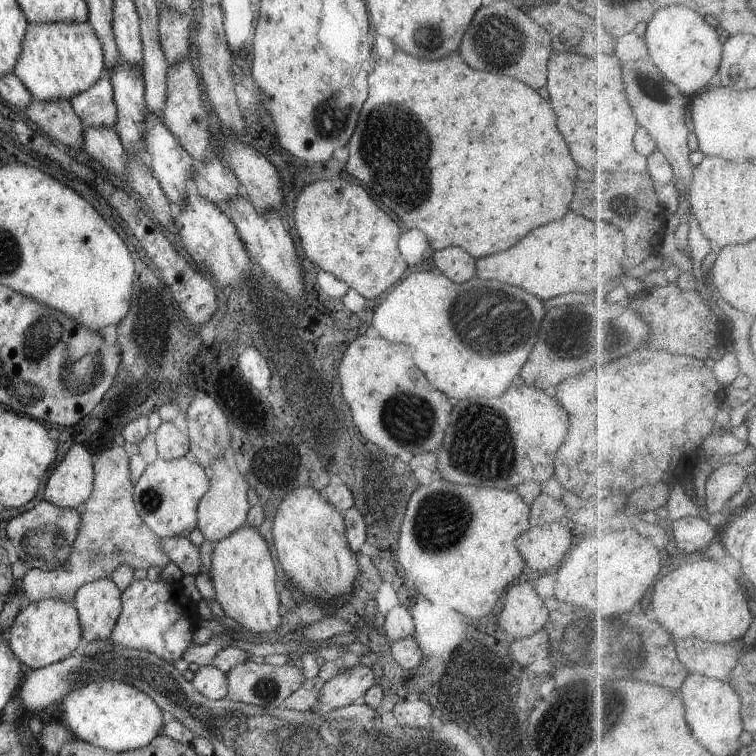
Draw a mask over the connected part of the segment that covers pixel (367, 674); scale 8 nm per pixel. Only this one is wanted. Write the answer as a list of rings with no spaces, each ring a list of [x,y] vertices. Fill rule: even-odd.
[[[354,665],[321,685],[319,699],[323,710],[331,711],[362,701],[374,684],[374,672],[368,666]]]

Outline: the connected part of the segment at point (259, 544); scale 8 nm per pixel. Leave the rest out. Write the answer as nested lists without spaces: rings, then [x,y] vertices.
[[[248,524],[234,530],[228,538],[214,543],[210,578],[216,594],[216,602],[220,604],[226,617],[240,624],[246,630],[268,634],[277,631],[282,626],[282,604],[279,599],[279,584],[277,582],[276,566],[270,555],[266,540],[258,534],[258,530]]]

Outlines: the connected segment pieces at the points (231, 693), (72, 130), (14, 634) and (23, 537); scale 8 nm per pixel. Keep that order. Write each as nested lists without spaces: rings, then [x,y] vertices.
[[[246,660],[234,666],[230,672],[225,673],[228,680],[228,692],[225,697],[234,702],[256,705],[264,709],[278,709],[290,694],[294,694],[304,682],[303,672],[292,661],[282,666],[266,662],[253,662]]]
[[[32,98],[24,111],[27,118],[40,126],[42,132],[48,134],[50,139],[59,140],[64,146],[82,150],[84,127],[69,100],[40,101]]]
[[[54,599],[31,602],[24,606],[6,632],[7,643],[14,656],[33,670],[64,660],[75,653],[80,638],[82,631],[76,608],[73,604]]]
[[[42,500],[34,508],[12,518],[6,526],[6,534],[22,562],[30,564],[31,568],[52,570],[62,566],[70,556],[80,524],[82,524],[82,516],[78,514],[77,509],[60,508]]]

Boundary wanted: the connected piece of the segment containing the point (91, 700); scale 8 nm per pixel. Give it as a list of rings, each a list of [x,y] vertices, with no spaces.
[[[96,680],[78,690],[70,690],[59,706],[75,739],[117,753],[148,746],[161,734],[167,721],[163,710],[145,692],[115,680]]]

